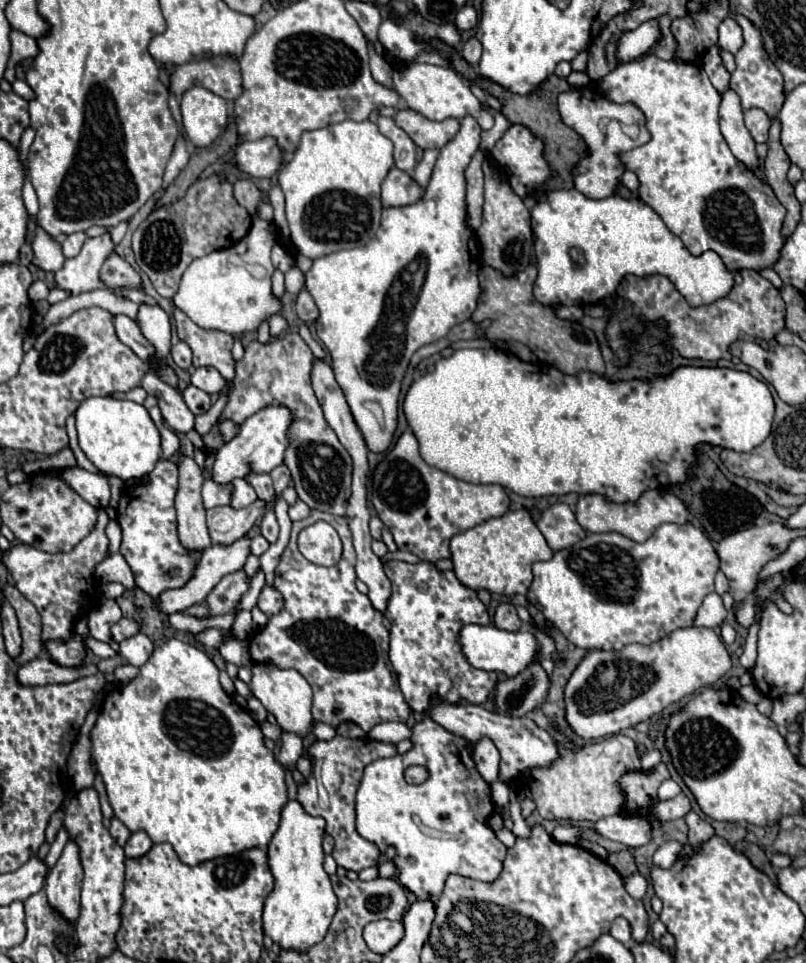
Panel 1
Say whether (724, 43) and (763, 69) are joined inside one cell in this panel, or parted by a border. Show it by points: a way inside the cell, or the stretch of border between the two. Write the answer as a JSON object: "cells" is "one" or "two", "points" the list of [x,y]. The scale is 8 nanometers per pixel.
{"cells":"two","points":[[732,16],[732,18],[737,22],[737,25],[741,27],[743,34],[743,45],[741,45],[740,50],[738,50],[734,54]]}

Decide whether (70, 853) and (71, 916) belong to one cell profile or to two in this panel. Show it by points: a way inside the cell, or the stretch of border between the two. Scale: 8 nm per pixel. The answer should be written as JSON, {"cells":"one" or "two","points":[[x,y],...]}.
{"cells":"one","points":[[72,885]]}

